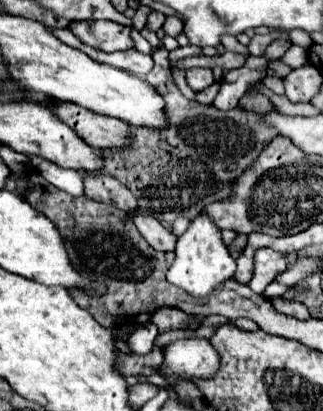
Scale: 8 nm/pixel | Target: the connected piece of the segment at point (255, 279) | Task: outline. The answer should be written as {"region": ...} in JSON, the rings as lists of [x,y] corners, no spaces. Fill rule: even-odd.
{"region":[[[258,248],[254,254],[254,272],[250,282],[246,284],[256,294],[262,294],[264,288],[274,280],[278,272],[286,270],[286,258],[270,248]]]}

